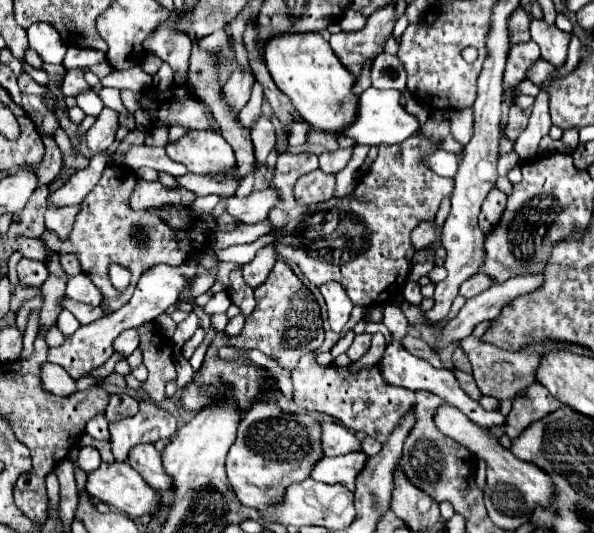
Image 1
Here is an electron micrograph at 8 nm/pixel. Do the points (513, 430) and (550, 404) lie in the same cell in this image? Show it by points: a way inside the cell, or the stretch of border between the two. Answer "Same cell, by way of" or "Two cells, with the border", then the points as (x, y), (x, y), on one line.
Same cell, by way of (532, 415)

